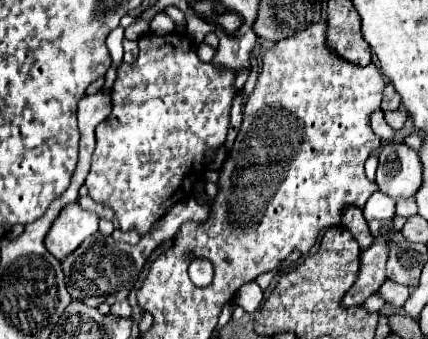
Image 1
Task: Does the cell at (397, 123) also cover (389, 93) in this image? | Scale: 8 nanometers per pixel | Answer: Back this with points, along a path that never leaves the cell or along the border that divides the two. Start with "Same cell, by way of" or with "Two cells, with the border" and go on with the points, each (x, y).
Two cells, with the border (385, 112), (399, 110), (399, 108), (402, 107)

